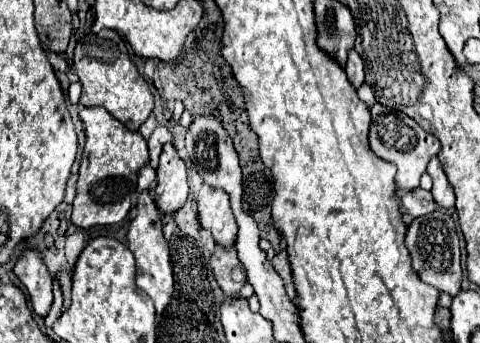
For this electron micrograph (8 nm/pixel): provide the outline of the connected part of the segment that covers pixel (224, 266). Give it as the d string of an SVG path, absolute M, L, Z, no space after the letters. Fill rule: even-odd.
M215 245L215 251L211 253L211 267L213 267L215 281L219 283L219 287L223 289L223 293L227 297L235 297L241 291L241 287L245 285L245 281L233 279L233 269L243 267L243 265L239 265L235 247L225 249L221 245Z

